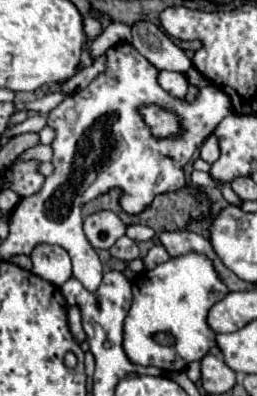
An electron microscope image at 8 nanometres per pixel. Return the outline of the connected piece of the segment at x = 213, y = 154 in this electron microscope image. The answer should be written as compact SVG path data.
M211 134L211 136L205 140L205 144L201 146L199 156L201 156L205 162L213 164L213 162L219 158L219 154L221 154L221 150L219 150L219 140L217 140L215 134Z

